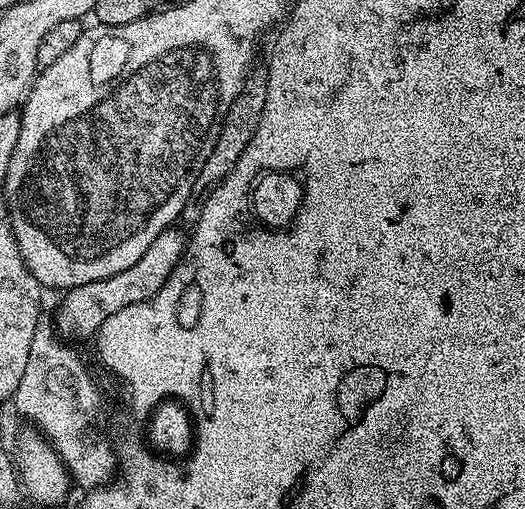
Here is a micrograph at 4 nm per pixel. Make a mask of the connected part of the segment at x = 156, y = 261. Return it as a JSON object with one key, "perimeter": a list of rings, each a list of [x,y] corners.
{"perimeter":[[[173,226],[162,230],[162,234],[158,234],[158,238],[154,238],[154,242],[150,242],[150,250],[146,250],[146,254],[142,254],[142,258],[138,258],[138,262],[134,266],[130,266],[130,270],[122,270],[122,274],[114,274],[110,278],[102,278],[98,282],[86,282],[86,286],[67,289],[61,295],[64,297],[61,298],[60,305],[56,308],[56,316],[54,315],[54,327],[57,333],[68,342],[84,340],[87,336],[88,339],[95,337],[106,322],[106,318],[118,314],[118,310],[126,310],[126,306],[134,306],[134,302],[152,300],[154,294],[158,294],[158,290],[162,290],[166,278],[170,278],[170,274],[180,263],[180,257],[184,255],[186,236],[185,233],[180,233],[178,229],[179,227]]]}

